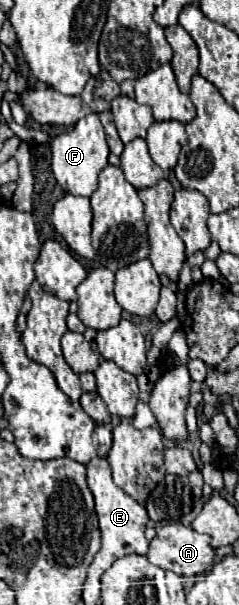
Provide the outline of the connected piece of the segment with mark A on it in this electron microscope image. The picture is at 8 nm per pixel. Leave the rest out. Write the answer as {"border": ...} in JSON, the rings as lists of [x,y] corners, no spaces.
{"border":[[[178,520],[167,521],[163,525],[157,530],[157,536],[149,542],[147,558],[151,564],[181,576],[195,576],[195,574],[201,574],[213,562],[215,550],[209,546],[207,536],[195,532],[193,528],[187,528]]]}

